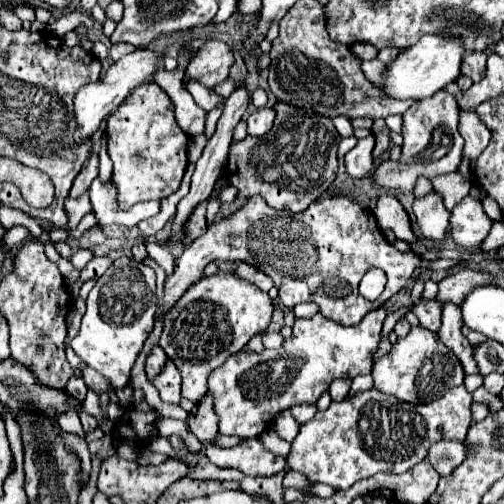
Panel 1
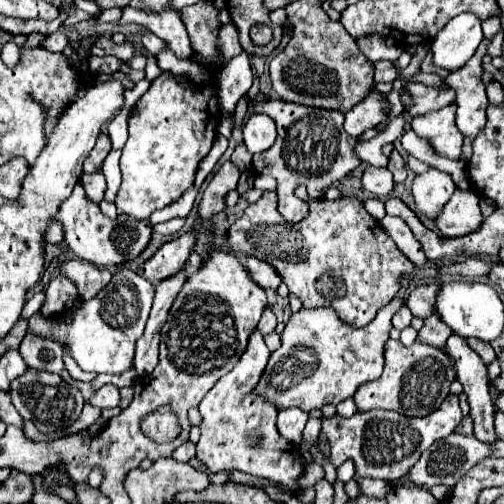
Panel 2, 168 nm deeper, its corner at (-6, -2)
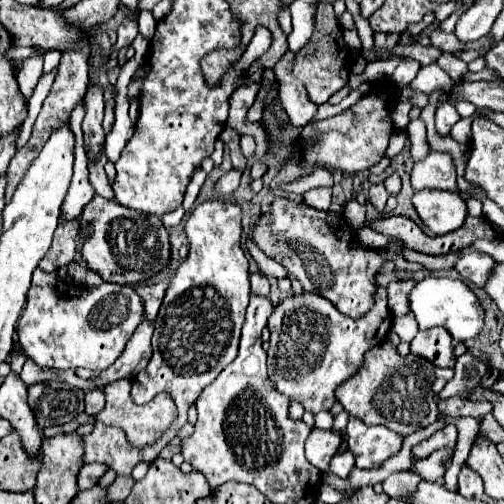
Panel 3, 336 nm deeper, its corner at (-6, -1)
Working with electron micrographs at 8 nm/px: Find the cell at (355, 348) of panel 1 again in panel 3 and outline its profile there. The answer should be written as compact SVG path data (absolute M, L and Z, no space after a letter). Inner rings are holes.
M383 274L383 284L377 288L377 300L375 306L359 320L343 316L331 302L323 300L321 296L315 294L303 294L299 298L287 298L283 300L271 314L269 318L269 330L271 330L271 346L269 346L269 374L273 374L275 390L285 394L289 400L299 402L307 412L321 412L321 410L331 410L331 406L337 402L335 400L335 388L343 384L343 380L349 380L359 372L359 364L363 364L365 352L381 344L387 338L387 332L391 328L391 312L387 306L387 280Z

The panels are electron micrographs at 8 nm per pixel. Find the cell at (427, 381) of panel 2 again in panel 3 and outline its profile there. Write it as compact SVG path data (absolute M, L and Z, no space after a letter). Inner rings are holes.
M385 340L383 344L371 348L371 352L365 354L363 368L337 388L337 400L351 416L363 420L365 424L383 424L403 436L409 436L411 432L425 428L437 420L439 410L435 392L431 392L433 382L435 364L415 354L401 356L397 348L389 346Z

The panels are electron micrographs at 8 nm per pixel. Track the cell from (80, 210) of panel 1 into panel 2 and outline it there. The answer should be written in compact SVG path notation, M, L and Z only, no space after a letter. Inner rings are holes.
M101 171L83 173L83 177L81 177L81 185L83 185L87 197L91 197L91 201L95 201L95 203L101 203L101 201L103 201L107 183L105 183L105 177L103 177Z

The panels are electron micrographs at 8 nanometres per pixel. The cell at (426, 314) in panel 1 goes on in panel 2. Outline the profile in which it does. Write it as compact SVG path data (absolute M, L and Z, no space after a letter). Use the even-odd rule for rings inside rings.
M431 315L425 319L425 325L419 329L417 341L445 351L445 343L447 343L449 335L451 335L451 329L447 329L447 325L443 325L443 321L439 321L439 317Z

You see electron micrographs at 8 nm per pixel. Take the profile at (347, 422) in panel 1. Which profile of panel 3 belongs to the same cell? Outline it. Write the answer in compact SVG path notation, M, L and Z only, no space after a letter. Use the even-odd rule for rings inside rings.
M351 418L345 428L349 450L357 460L357 468L379 468L389 456L397 454L403 446L403 436L391 432L387 426L367 426Z

